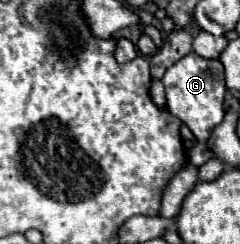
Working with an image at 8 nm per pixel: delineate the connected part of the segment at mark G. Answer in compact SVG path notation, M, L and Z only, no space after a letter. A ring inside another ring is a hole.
M194 52L178 60L174 66L166 70L162 76L164 88L166 88L166 106L168 110L180 118L196 136L198 142L206 142L212 130L222 122L224 118L224 66L220 60L206 60L202 56L196 56Z

